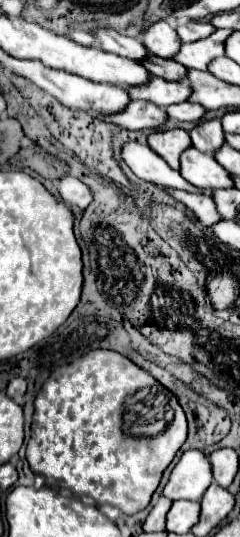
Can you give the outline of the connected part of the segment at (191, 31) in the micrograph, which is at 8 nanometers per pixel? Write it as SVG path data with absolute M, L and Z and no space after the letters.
M188 21L184 25L178 25L176 31L184 43L190 43L190 41L200 41L210 37L216 31L216 27L210 21Z

